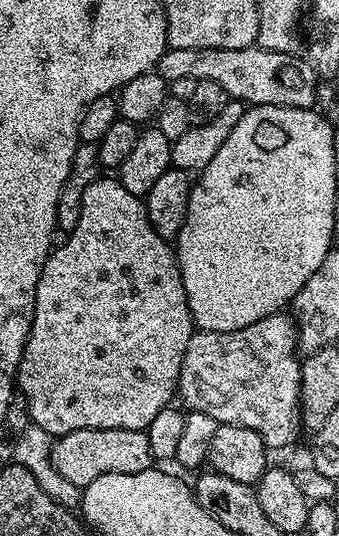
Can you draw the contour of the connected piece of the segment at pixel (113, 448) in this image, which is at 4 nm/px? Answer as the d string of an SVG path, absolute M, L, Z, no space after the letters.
M85 429L72 431L53 442L51 463L68 483L84 487L100 475L135 473L155 464L148 435L140 429Z

